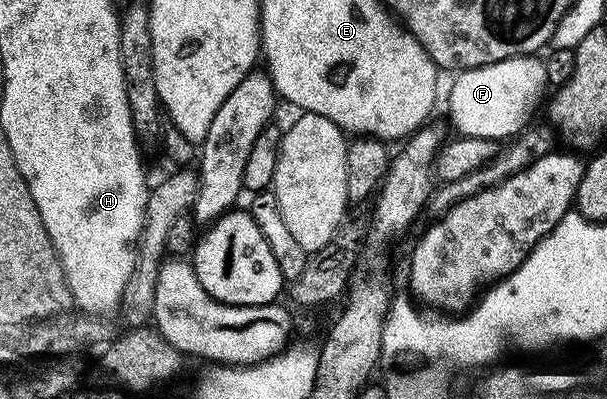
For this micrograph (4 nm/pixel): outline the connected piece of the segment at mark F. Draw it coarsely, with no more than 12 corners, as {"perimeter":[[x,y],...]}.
{"perimeter":[[527,54],[460,70],[449,117],[460,136],[507,141],[548,88]]}

